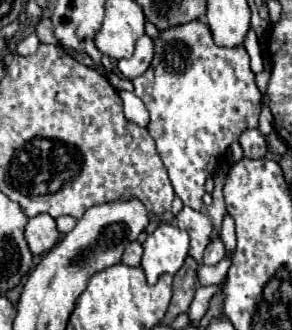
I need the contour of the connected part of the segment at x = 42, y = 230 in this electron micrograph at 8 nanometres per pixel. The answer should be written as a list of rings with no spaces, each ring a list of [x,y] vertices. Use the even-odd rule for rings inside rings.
[[[36,215],[28,221],[24,237],[32,255],[44,255],[58,243],[60,233],[56,229],[56,221],[50,215]]]

